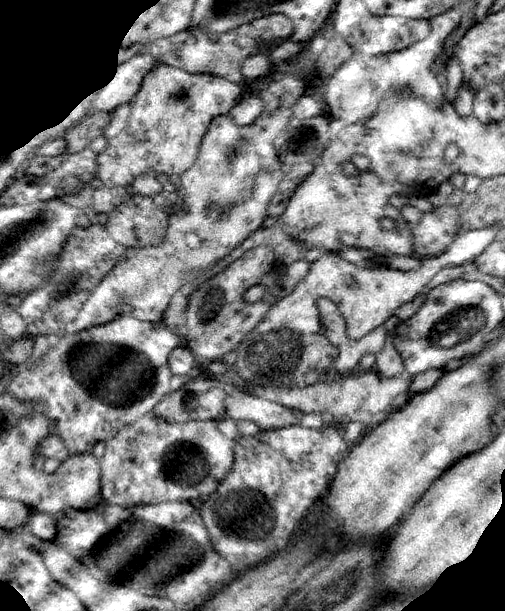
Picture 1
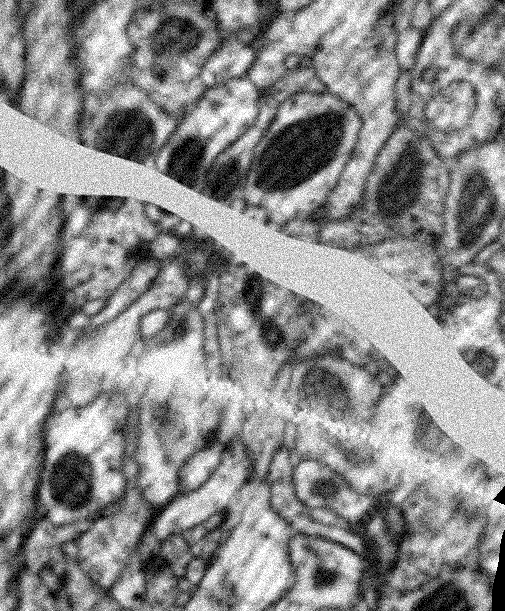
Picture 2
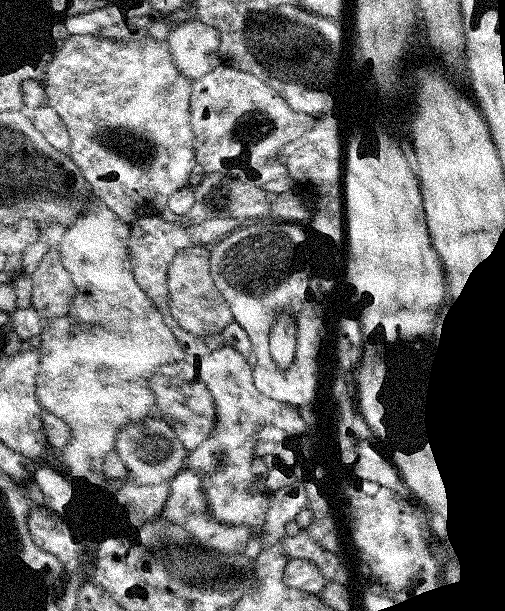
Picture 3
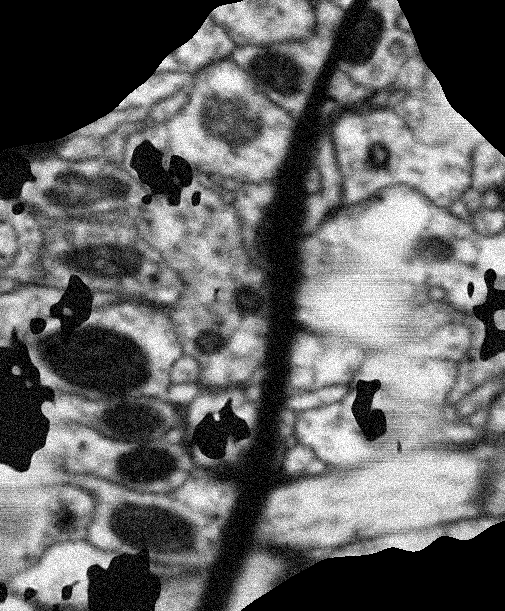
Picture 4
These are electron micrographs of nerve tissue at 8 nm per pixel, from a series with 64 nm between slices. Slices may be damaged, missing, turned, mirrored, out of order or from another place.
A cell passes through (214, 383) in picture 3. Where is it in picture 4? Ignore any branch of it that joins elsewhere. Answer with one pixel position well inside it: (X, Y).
(397, 233)

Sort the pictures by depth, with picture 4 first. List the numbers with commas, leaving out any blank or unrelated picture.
4, 2, 1, 3

